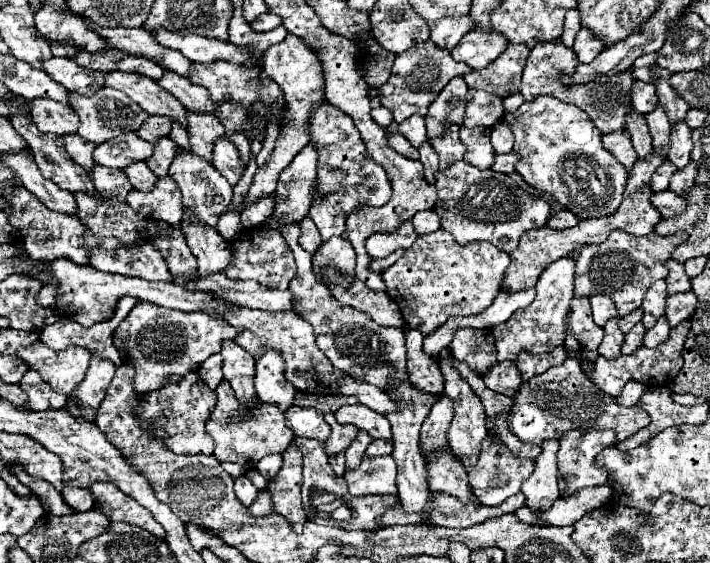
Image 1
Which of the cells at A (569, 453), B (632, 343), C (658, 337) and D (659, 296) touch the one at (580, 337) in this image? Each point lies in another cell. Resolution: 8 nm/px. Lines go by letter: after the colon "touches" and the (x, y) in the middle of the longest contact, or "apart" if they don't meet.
A: apart
B: apart
C: apart
D: apart

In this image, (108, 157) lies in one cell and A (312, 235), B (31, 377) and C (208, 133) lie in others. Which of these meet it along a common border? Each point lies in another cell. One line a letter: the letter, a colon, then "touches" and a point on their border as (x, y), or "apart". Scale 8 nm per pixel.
A: apart
B: apart
C: apart

